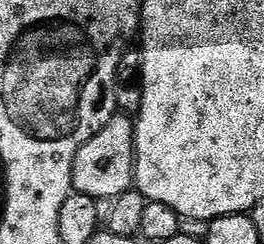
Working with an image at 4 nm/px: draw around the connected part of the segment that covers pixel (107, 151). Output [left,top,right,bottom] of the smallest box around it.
[72,115,136,199]

